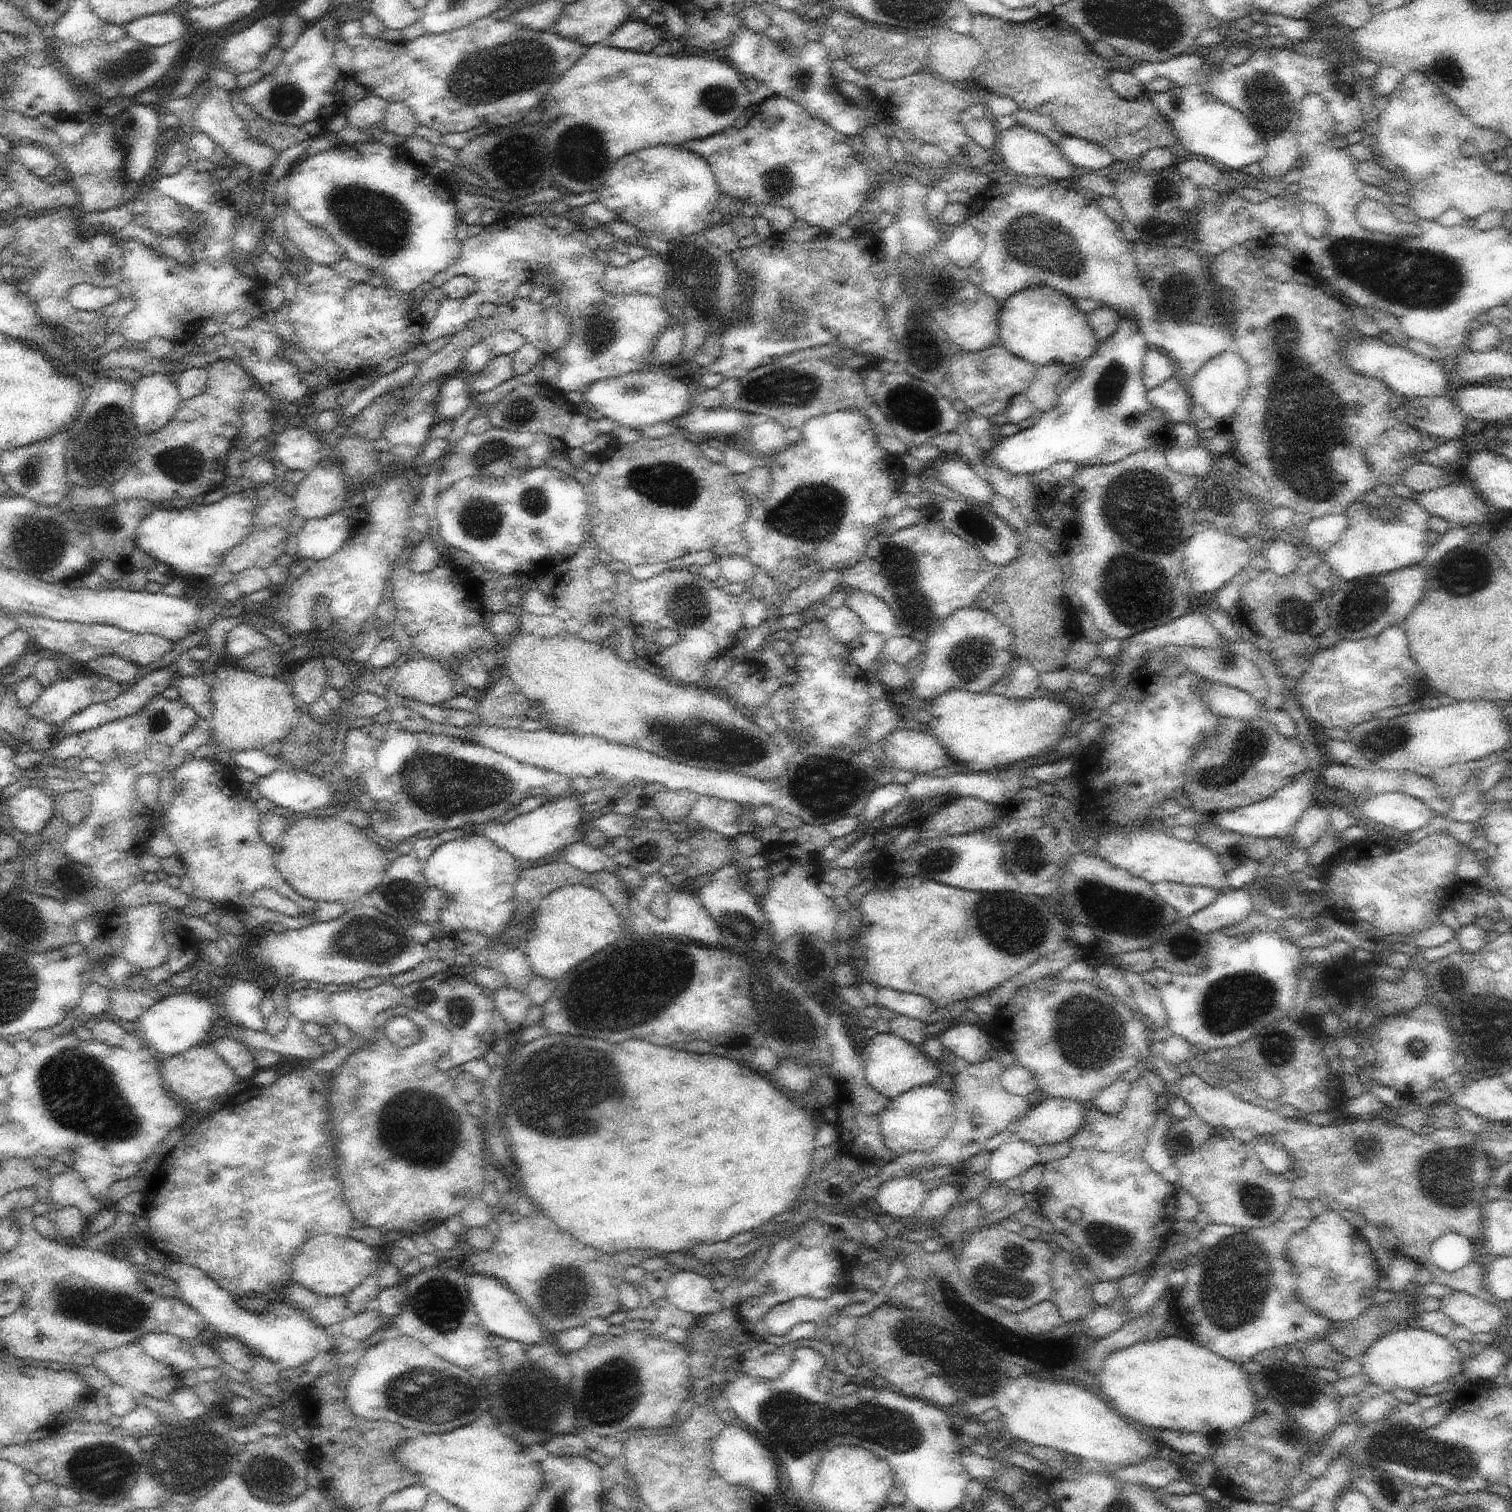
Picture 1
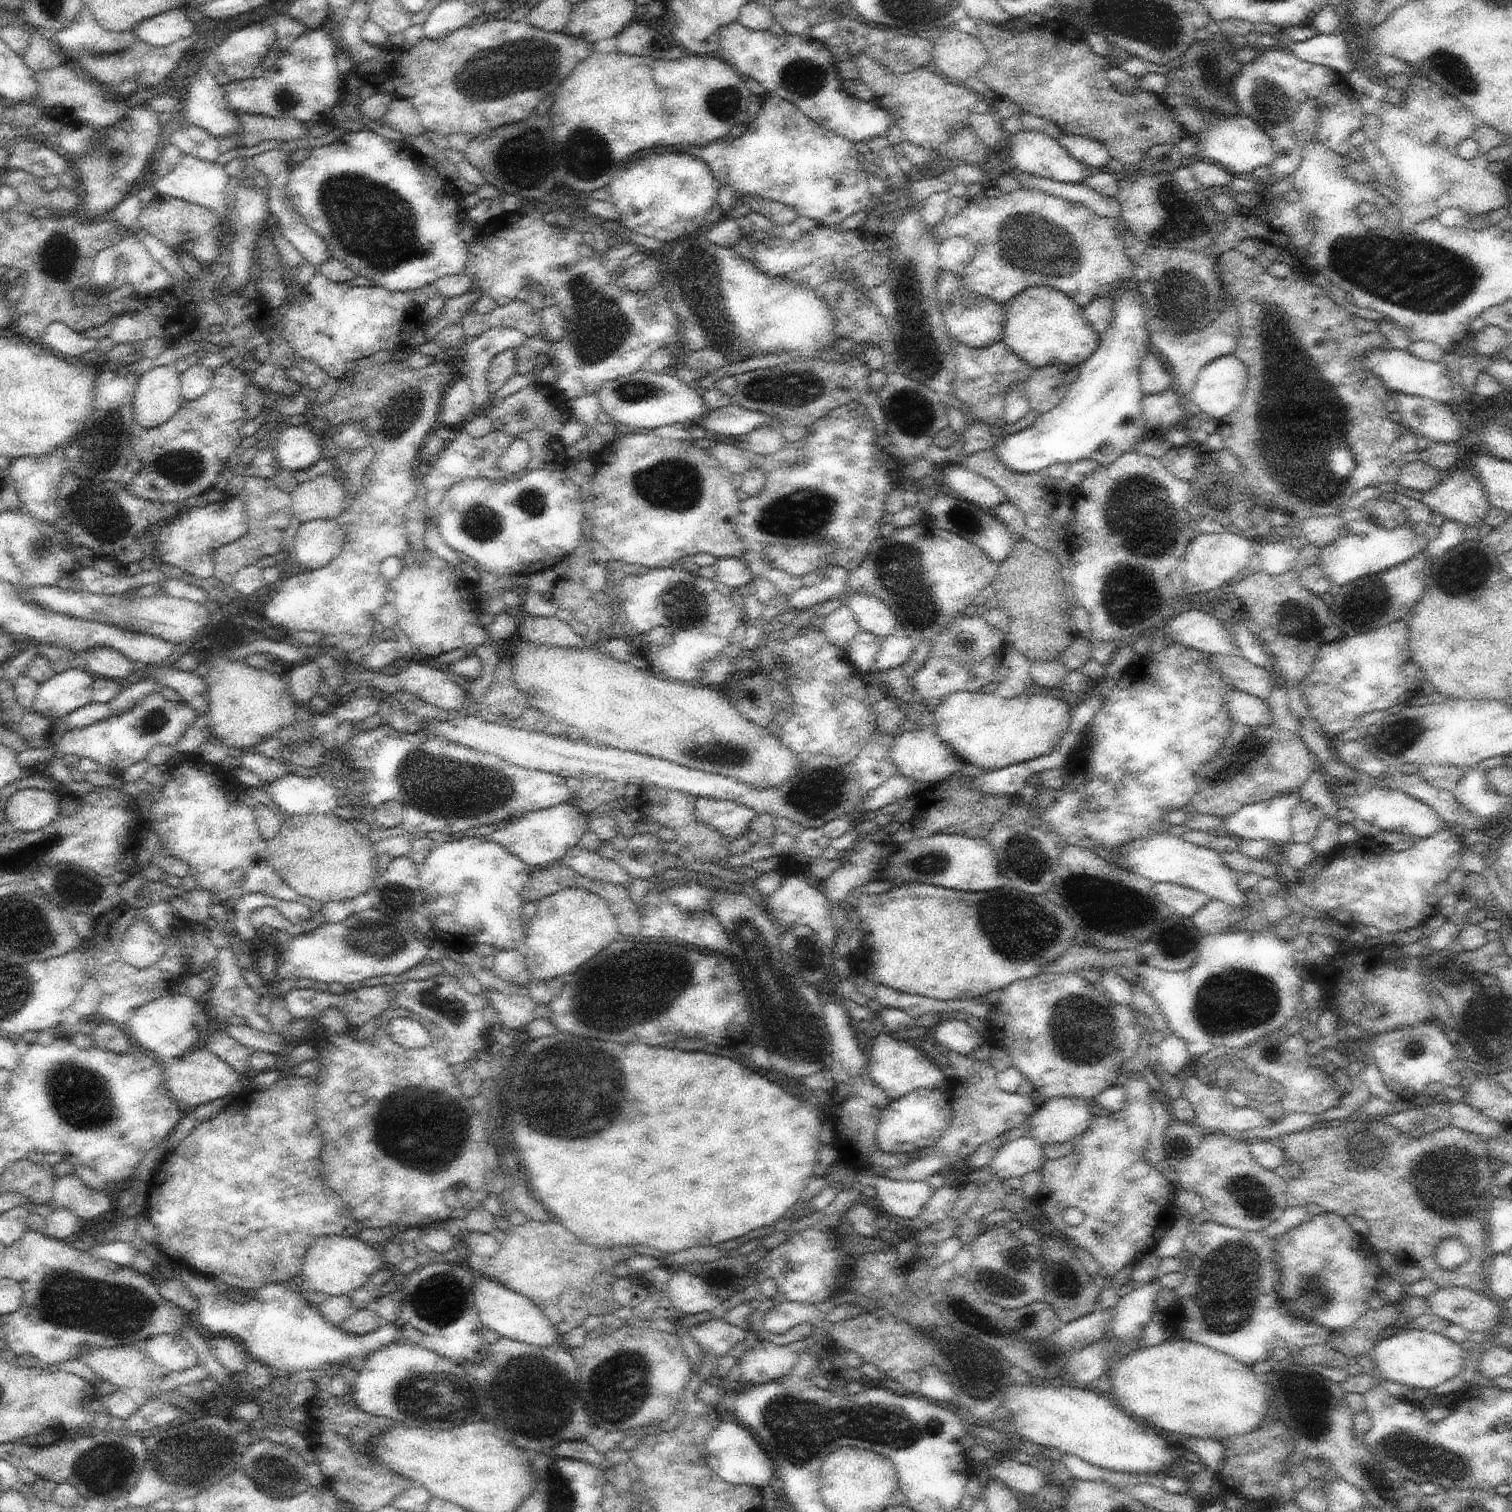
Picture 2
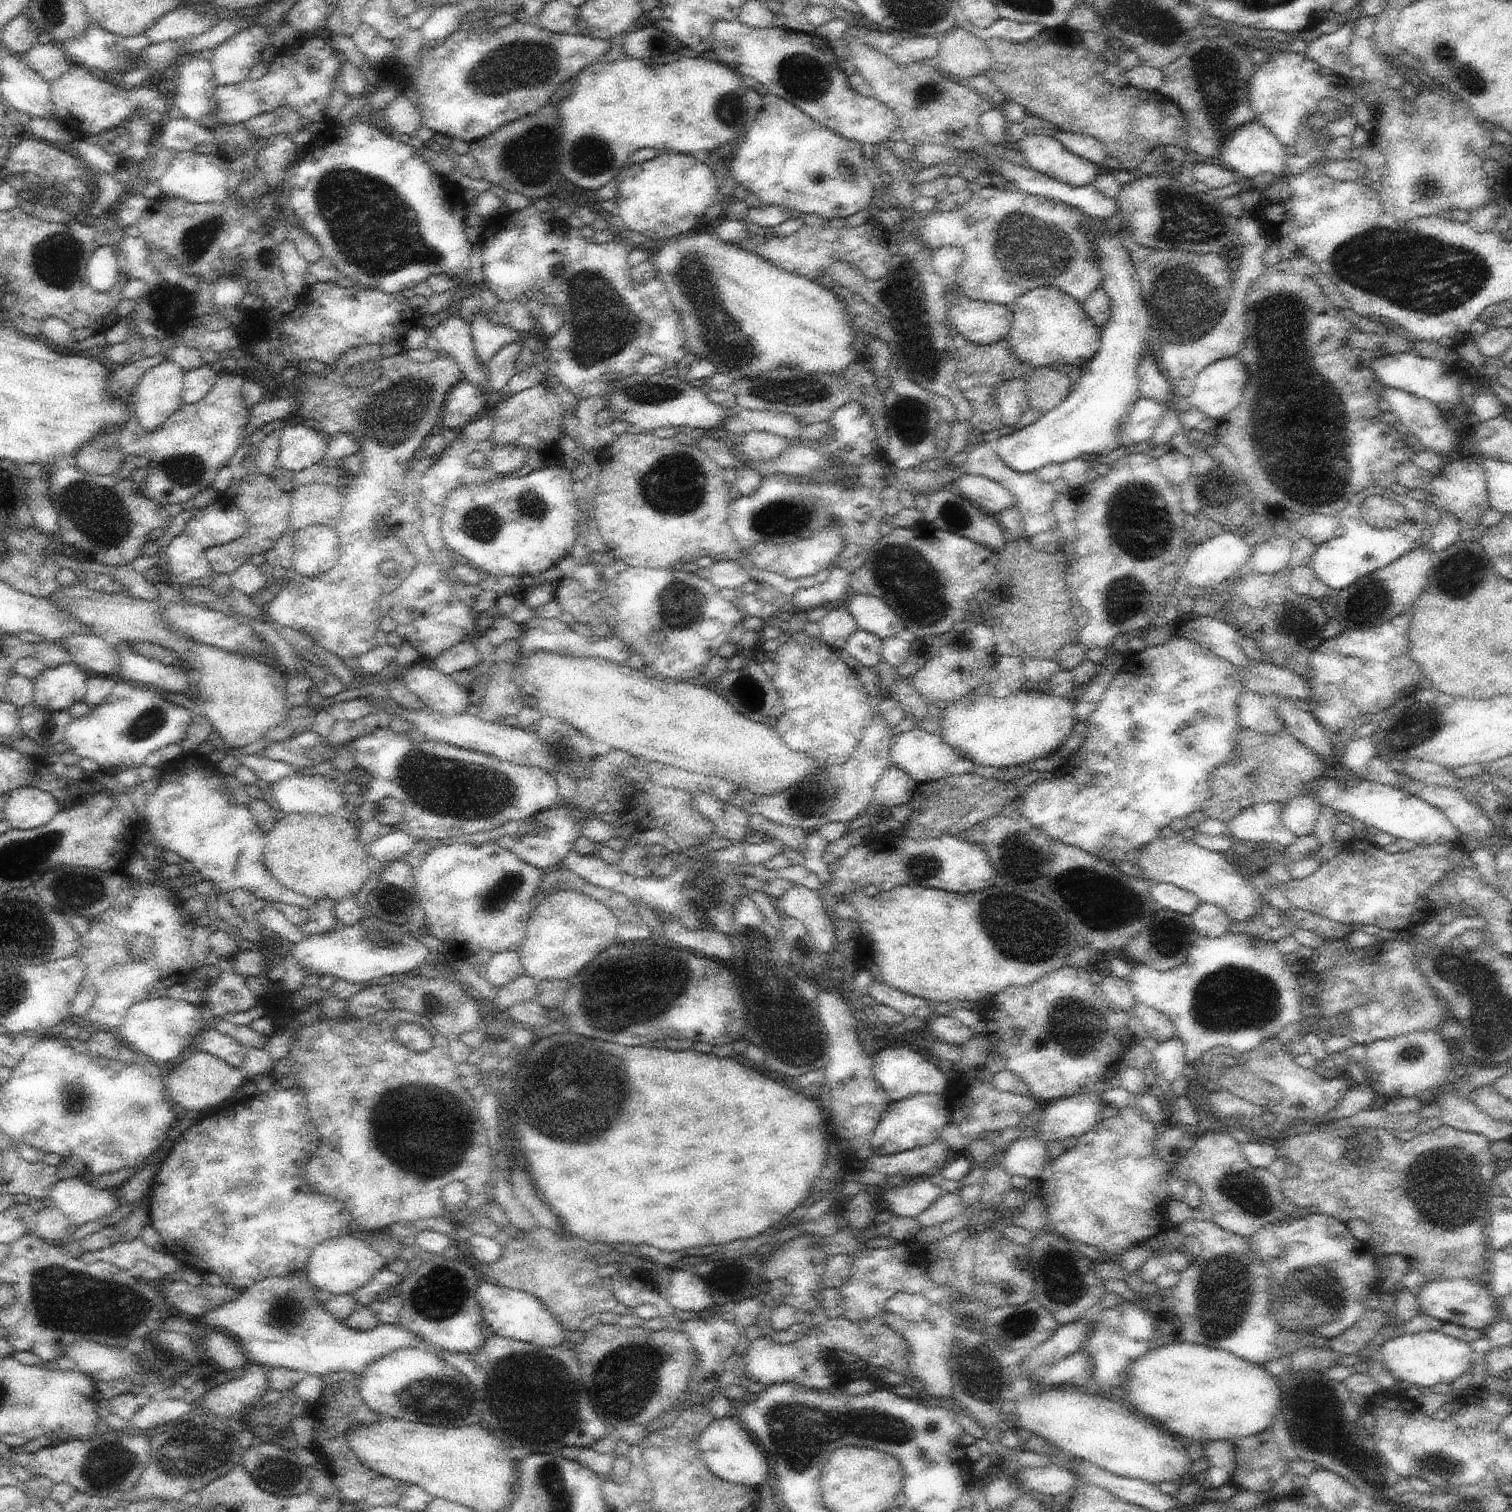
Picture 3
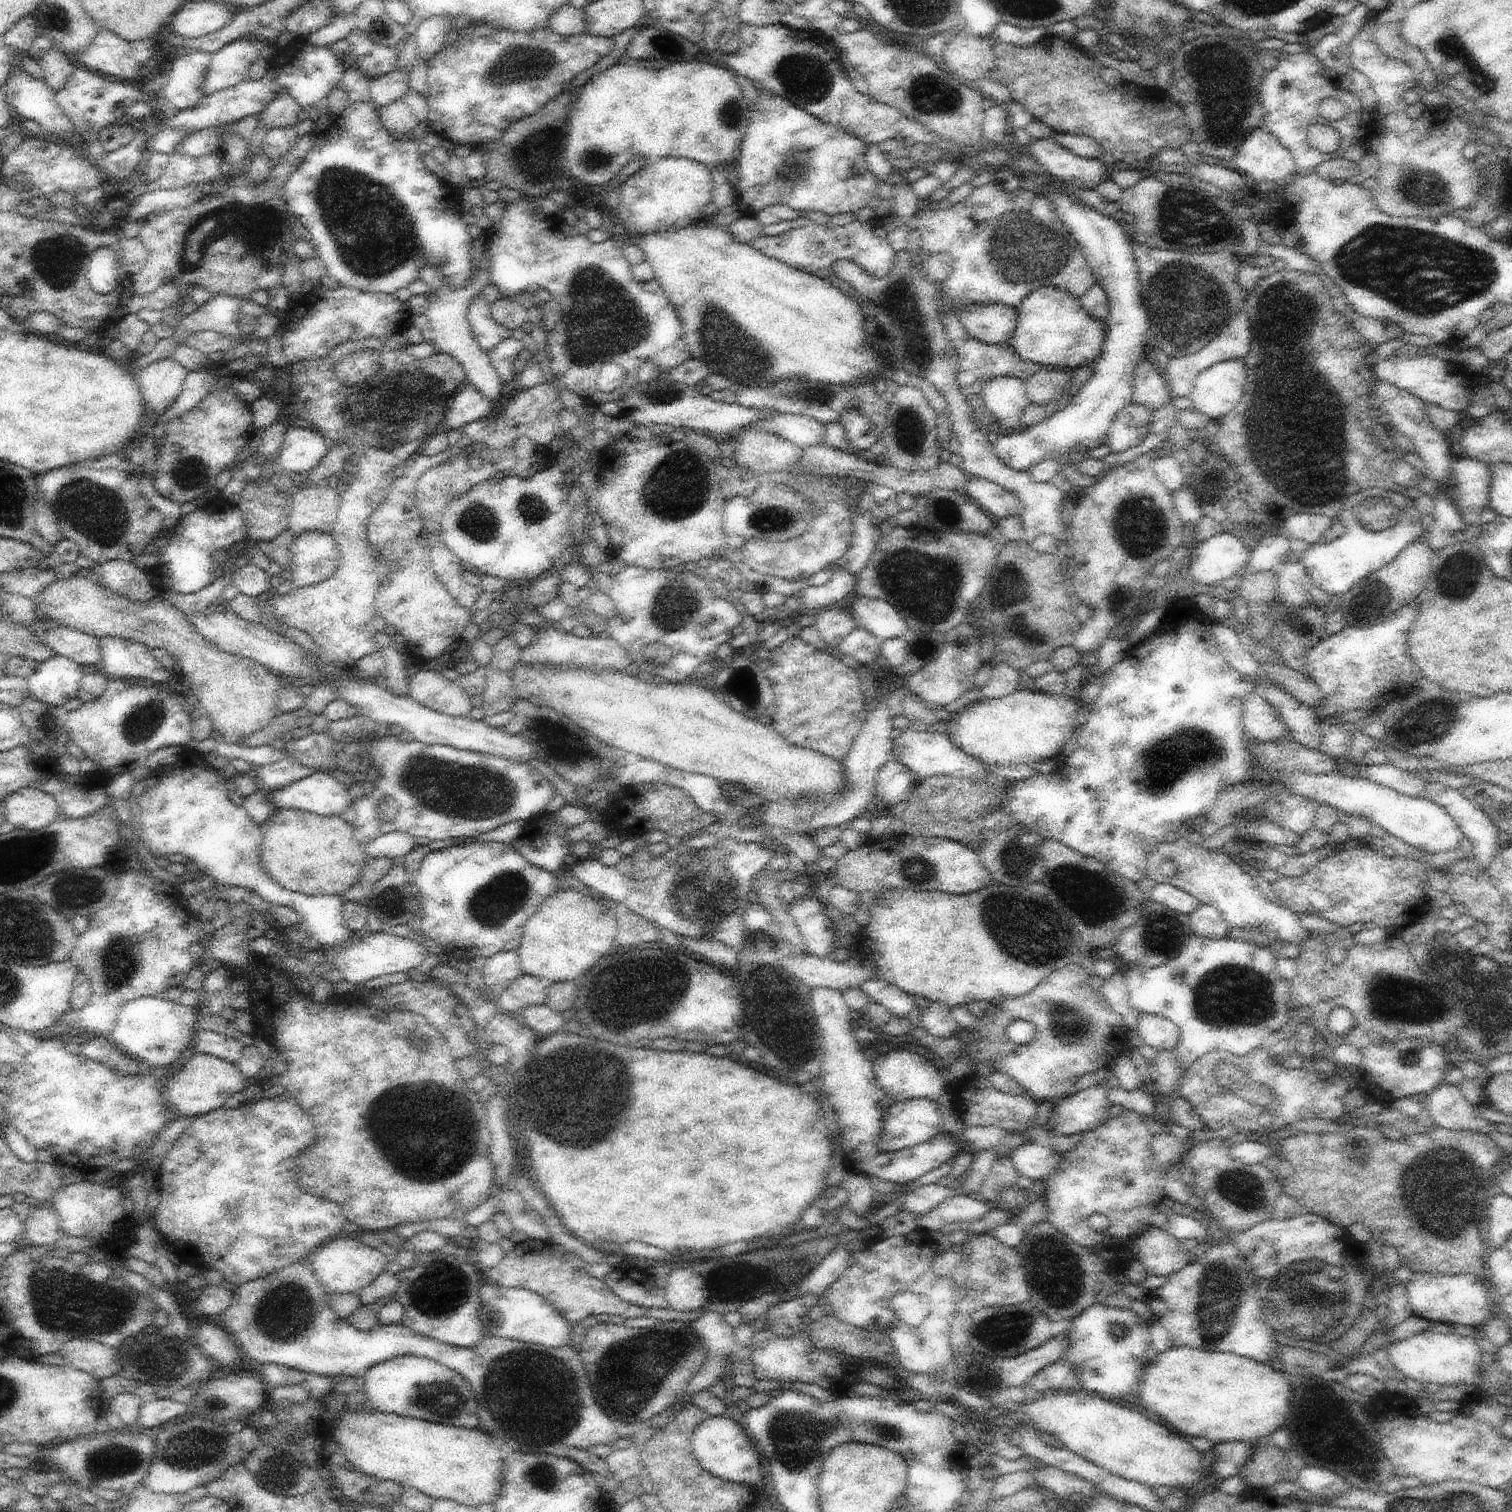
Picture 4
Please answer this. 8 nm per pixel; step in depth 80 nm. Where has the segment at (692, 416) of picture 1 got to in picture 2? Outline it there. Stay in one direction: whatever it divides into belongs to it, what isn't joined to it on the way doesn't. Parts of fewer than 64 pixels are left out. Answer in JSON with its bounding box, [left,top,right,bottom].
[695,404,779,436]

